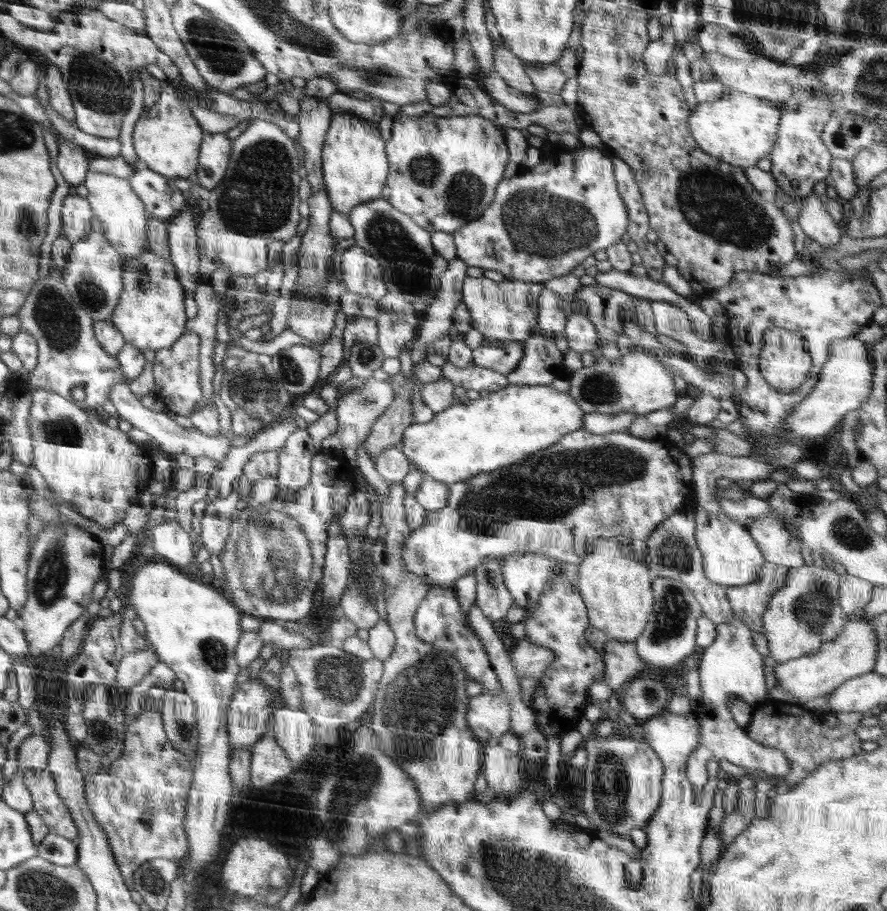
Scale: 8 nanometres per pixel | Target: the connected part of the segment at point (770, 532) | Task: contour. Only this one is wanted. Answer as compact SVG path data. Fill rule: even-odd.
M764 516L754 520L752 526L746 528L766 562L788 566L789 569L805 565L798 541L782 528L780 522L776 522L776 518Z

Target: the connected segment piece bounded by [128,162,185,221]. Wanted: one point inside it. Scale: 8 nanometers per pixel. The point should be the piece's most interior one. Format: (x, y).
(162, 199)

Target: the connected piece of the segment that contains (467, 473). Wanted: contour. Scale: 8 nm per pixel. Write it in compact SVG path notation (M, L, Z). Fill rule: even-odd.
M508 385L491 392L489 396L475 400L462 400L448 408L434 413L428 422L412 423L403 432L399 446L412 459L412 467L422 469L426 477L452 486L456 482L471 479L480 473L491 473L556 444L565 434L583 428L585 412L568 394L551 385Z

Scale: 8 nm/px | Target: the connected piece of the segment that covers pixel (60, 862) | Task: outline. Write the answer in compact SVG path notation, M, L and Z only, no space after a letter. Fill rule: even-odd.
M49 832L38 845L38 856L58 866L74 865L79 858L79 845L72 839Z

